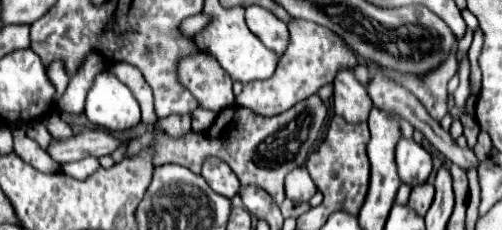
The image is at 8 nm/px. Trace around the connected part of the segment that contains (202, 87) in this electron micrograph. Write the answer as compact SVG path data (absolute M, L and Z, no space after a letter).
M210 54L182 57L176 73L178 81L198 99L200 107L220 113L234 105L232 79Z

